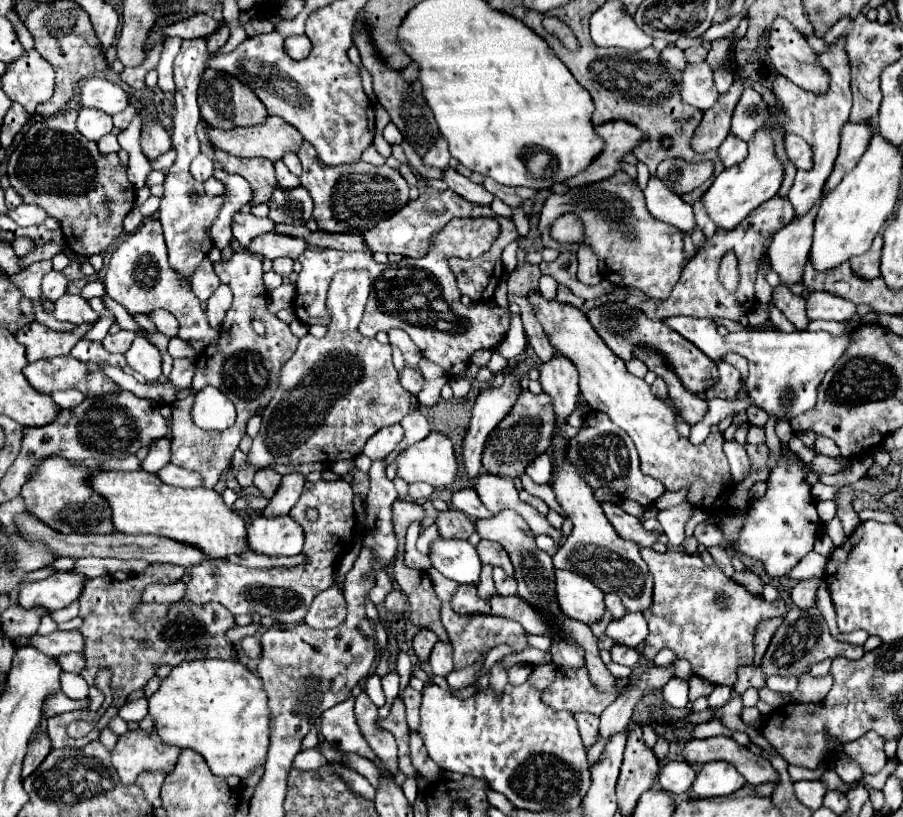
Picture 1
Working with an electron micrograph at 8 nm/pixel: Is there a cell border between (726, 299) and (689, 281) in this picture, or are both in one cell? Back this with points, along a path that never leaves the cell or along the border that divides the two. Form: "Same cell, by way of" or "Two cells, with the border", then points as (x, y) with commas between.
Same cell, by way of (710, 289)

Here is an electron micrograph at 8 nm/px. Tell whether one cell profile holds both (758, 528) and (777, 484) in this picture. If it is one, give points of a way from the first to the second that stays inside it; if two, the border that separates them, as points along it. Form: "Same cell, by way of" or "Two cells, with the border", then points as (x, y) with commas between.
Same cell, by way of (779, 510)

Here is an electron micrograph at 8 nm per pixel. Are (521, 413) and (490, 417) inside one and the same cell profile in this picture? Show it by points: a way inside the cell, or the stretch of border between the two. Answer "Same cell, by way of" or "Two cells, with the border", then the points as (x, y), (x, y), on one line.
Two cells, with the border (483, 470), (482, 454), (486, 440), (496, 429), (496, 426), (512, 411), (523, 390)

